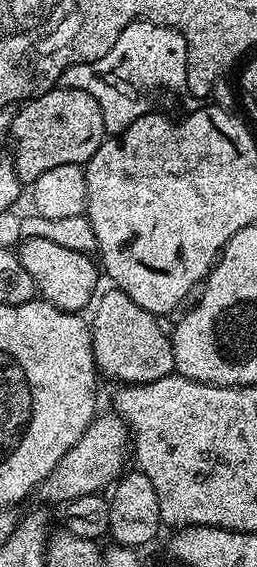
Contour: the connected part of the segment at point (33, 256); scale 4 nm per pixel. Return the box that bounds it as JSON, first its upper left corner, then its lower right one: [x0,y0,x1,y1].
[16,237,100,313]

